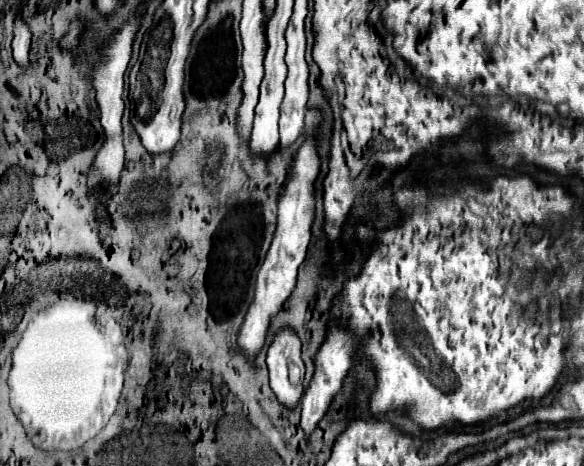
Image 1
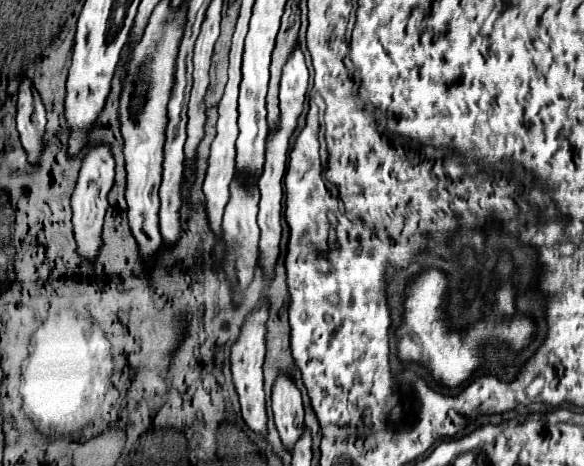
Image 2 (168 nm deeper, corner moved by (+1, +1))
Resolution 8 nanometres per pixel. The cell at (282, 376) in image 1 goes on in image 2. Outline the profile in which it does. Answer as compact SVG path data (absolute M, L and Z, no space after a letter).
M279 377L273 387L273 415L281 443L291 449L303 435L301 393L289 377Z

